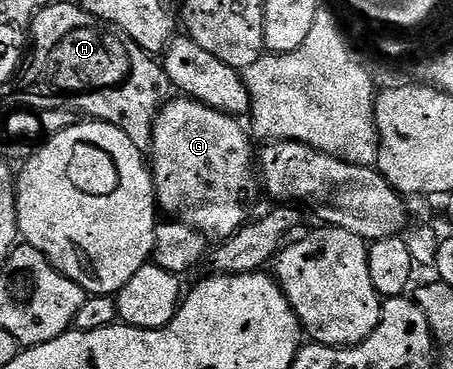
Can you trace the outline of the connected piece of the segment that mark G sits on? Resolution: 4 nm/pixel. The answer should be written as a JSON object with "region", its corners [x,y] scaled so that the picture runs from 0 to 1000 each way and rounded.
{"region":[[[417,266],[369,271],[340,333],[327,434],[336,447],[340,528],[351,566],[373,593],[428,618],[464,656],[501,650],[528,629],[556,585],[552,528],[561,520],[561,499],[565,509],[565,401],[561,412],[563,382],[545,339],[534,333],[528,317],[508,314],[501,304],[479,304]]]}

